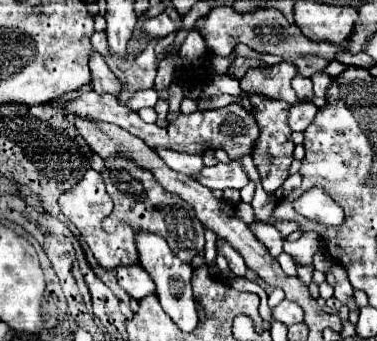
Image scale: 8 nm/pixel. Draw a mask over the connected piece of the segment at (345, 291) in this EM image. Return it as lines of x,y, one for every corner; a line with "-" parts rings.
332,263
332,273
336,277
336,285
334,285
334,298
338,301
342,301
342,304
346,305
349,301
349,297
353,297
353,287
349,283
347,272
342,265
336,265

